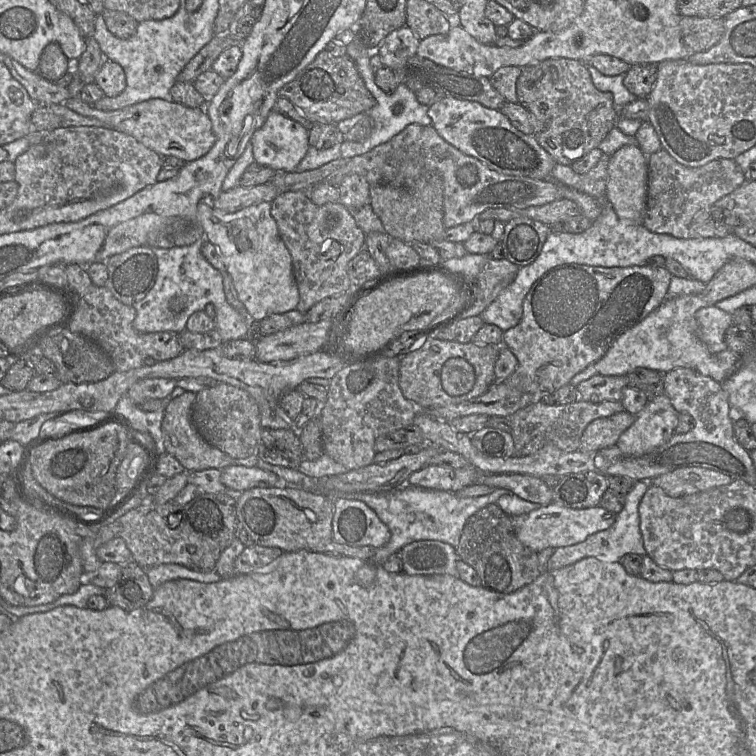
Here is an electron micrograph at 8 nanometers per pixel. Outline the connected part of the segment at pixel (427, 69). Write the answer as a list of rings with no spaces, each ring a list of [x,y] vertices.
[[[418,55],[409,58],[396,72],[400,83],[405,84],[412,92],[423,88],[431,88],[436,93],[443,94],[446,97],[476,101],[487,108],[495,110],[500,110],[505,102],[504,97],[493,87],[489,78],[475,76],[465,71],[456,71]]]

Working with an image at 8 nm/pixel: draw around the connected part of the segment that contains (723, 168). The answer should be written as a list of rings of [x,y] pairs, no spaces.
[[[664,149],[647,156],[648,193],[646,211],[642,225],[649,231],[668,234],[676,238],[722,238],[731,234],[731,229],[715,220],[711,215],[712,205],[741,187],[747,176],[734,159],[716,159],[701,167],[687,167],[677,162]]]

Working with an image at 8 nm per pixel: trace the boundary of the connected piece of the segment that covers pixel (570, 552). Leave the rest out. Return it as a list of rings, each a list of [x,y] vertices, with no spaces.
[[[635,481],[632,489],[626,494],[623,509],[616,515],[616,520],[611,527],[588,536],[584,541],[565,547],[555,548],[548,560],[547,569],[557,570],[572,565],[587,557],[596,558],[602,562],[619,562],[626,554],[646,555],[643,539],[640,531],[639,504],[650,482]]]

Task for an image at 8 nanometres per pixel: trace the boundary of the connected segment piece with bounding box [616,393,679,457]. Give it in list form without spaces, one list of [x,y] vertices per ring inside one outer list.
[[[664,393],[648,401],[616,446],[626,455],[640,457],[668,442],[675,433],[679,413]]]

